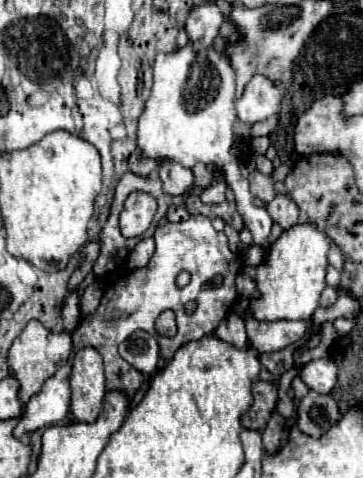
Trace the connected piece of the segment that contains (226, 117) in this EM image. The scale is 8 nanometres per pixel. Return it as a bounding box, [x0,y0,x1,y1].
[138,43,272,247]

